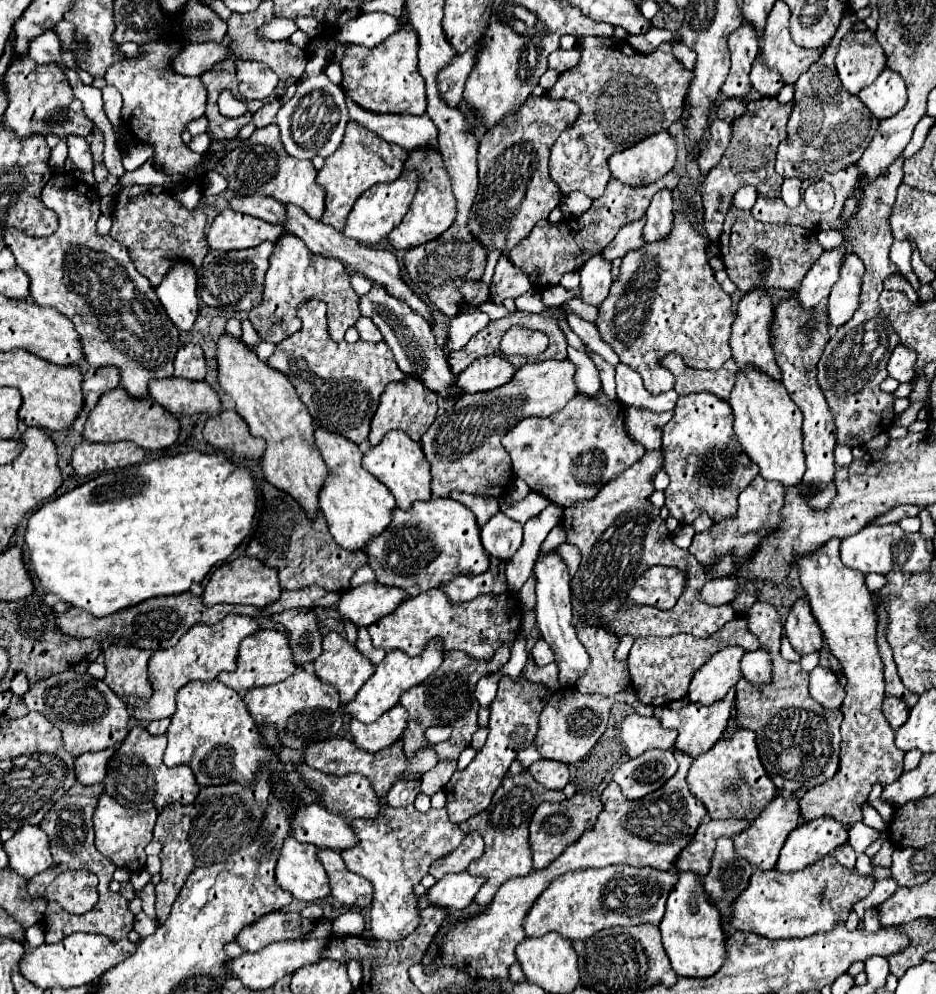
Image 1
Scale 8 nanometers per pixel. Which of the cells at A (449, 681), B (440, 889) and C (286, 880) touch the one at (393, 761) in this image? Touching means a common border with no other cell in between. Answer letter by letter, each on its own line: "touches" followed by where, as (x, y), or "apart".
A: touches (414, 753)
B: apart
C: apart

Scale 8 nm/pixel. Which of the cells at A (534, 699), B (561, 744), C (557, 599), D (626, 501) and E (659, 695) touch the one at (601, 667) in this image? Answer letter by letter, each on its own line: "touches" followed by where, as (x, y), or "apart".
A: apart
B: touches (597, 693)
C: touches (586, 652)
D: touches (604, 628)
E: touches (629, 672)

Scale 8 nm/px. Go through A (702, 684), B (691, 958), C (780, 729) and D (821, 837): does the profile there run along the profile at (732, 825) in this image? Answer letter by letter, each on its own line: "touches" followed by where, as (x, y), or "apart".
A: apart
B: touches (692, 872)
C: apart
D: apart

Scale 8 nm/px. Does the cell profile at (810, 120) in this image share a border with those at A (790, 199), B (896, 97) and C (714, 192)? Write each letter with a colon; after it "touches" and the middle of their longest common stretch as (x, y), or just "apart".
A: touches (794, 176)
B: touches (867, 108)
C: touches (782, 141)

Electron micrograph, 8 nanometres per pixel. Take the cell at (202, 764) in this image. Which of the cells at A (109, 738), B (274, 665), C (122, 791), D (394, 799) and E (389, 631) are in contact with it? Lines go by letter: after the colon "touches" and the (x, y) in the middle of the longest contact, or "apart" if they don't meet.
A: apart
B: touches (226, 685)
C: touches (179, 764)
D: apart
E: apart

